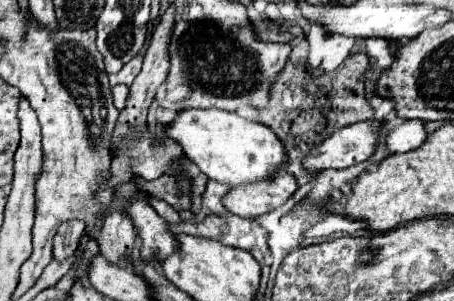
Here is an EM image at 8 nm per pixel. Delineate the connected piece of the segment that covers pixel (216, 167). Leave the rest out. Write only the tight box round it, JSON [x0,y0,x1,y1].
[168,108,288,186]

